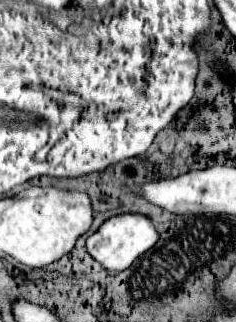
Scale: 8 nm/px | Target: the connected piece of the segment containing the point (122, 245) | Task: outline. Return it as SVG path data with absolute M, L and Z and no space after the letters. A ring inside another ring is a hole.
M119 214L101 224L101 228L87 238L85 250L87 254L97 260L105 270L123 272L127 270L143 252L151 250L159 240L159 234L151 220L143 214Z

